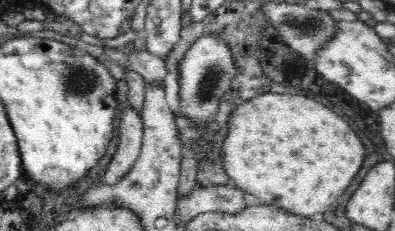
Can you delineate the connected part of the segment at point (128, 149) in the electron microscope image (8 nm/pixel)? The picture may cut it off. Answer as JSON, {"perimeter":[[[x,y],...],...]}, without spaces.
{"perimeter":[[[127,104],[123,109],[120,126],[119,144],[104,173],[103,183],[109,186],[121,184],[120,180],[126,176],[135,164],[142,147],[144,138],[144,121],[142,115]]]}

